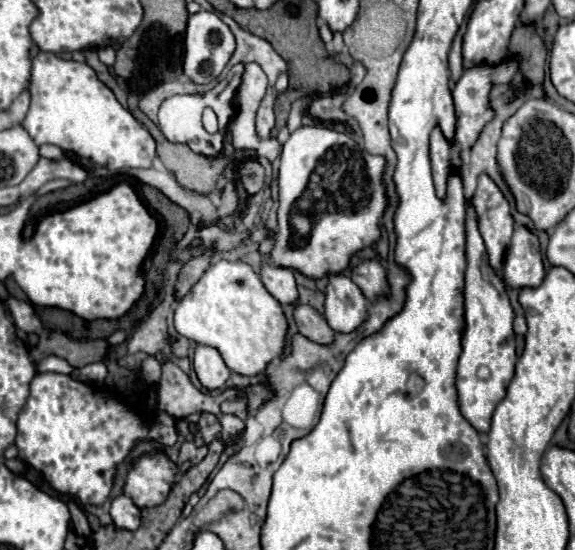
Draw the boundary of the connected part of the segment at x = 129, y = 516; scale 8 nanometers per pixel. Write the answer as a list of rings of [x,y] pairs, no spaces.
[[[118,496],[112,500],[112,508],[110,508],[110,516],[114,520],[114,524],[122,530],[138,530],[140,528],[140,510],[136,508],[136,504],[128,498],[128,496]]]

